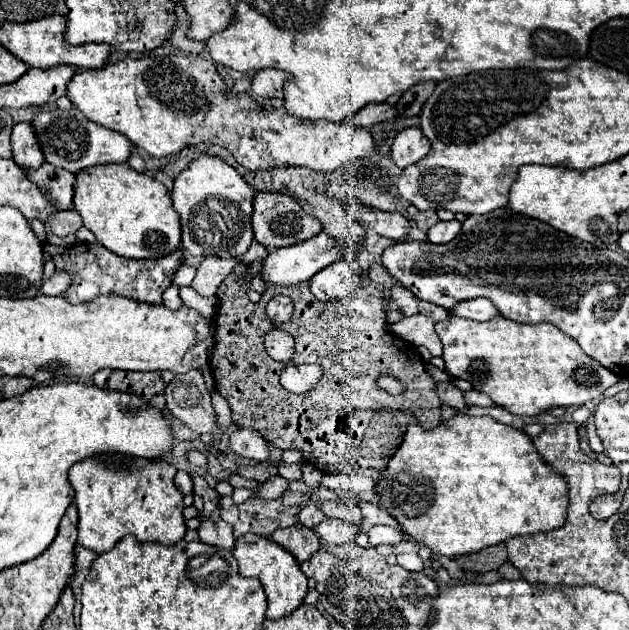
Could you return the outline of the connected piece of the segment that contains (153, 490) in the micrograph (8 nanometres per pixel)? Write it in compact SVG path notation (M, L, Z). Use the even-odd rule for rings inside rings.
M100 454L100 456L92 456L86 458L82 462L76 462L70 468L70 484L76 492L76 508L80 514L78 520L78 544L82 544L84 548L90 548L94 552L106 552L112 550L114 544L126 536L132 534L136 540L140 542L160 542L160 544L168 544L172 546L174 542L182 540L184 532L186 532L186 524L184 524L184 504L182 504L182 492L174 486L174 474L176 468L166 462L164 458L154 458L154 460L128 460L128 456L112 456L112 460L108 460L108 456Z

